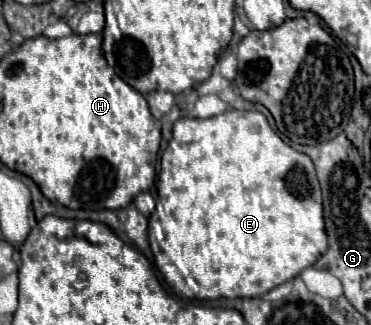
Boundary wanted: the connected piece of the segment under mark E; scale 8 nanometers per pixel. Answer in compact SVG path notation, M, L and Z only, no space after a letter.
M227 110L219 116L199 120L199 118L179 118L173 124L173 138L167 150L161 156L161 172L157 180L156 207L148 220L148 239L155 266L157 266L169 288L183 298L205 300L205 298L255 298L269 292L271 288L293 280L301 270L313 266L317 258L327 250L327 234L323 226L322 192L315 176L315 166L309 156L293 150L287 146L269 126L267 118L257 112L241 112L241 110Z

